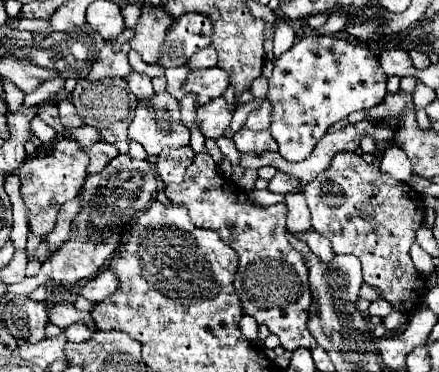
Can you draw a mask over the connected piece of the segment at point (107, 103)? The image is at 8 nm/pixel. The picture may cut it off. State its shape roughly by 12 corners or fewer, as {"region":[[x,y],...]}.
{"region":[[123,78],[79,80],[71,102],[103,140],[129,152],[137,98]]}

